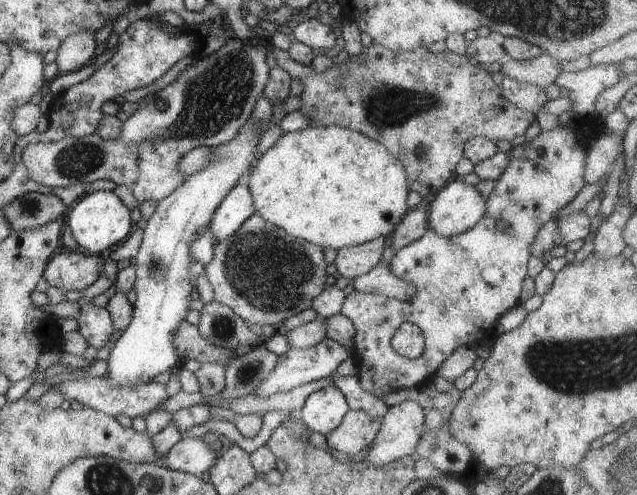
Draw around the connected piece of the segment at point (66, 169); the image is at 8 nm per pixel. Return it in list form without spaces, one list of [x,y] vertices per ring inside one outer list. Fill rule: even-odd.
[[[233,37],[218,51],[207,56],[199,55],[195,65],[181,71],[173,83],[169,83],[161,91],[149,93],[141,101],[139,109],[127,121],[123,121],[121,137],[115,141],[101,139],[96,134],[91,134],[77,138],[67,136],[57,143],[26,144],[22,159],[29,177],[49,188],[69,188],[83,183],[90,185],[97,180],[107,179],[115,186],[124,185],[131,190],[139,204],[147,200],[162,201],[171,191],[185,183],[185,177],[179,171],[179,159],[187,151],[201,146],[217,147],[237,137],[239,129],[253,113],[257,99],[264,95],[263,89],[269,81],[270,69],[266,61],[269,47],[263,43],[251,43]],[[155,99],[162,99],[165,107],[159,109]]]

